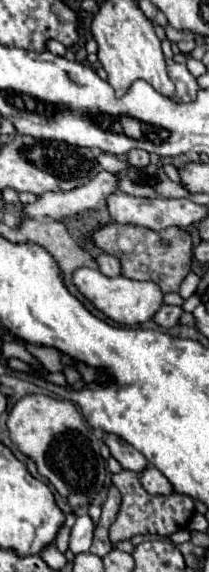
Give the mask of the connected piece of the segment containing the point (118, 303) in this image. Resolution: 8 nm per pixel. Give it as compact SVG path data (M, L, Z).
M78 268L74 272L74 284L100 312L104 312L114 322L126 324L126 326L136 326L150 320L164 304L164 294L158 288L158 284L154 284L152 280L140 282L140 280L130 280L126 276L110 278L110 276L104 276L100 270Z

